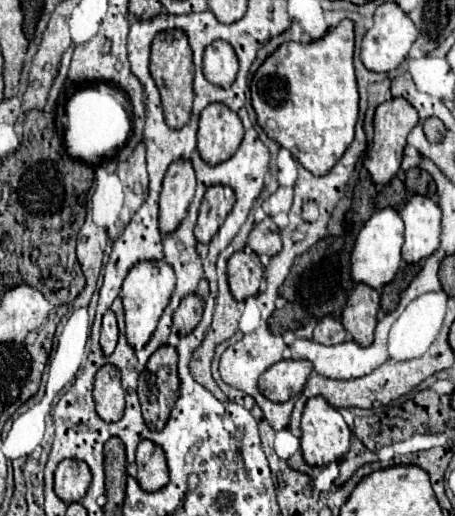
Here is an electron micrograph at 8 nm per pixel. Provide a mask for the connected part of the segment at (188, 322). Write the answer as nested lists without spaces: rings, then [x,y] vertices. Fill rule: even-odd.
[[[190,294],[180,302],[178,310],[174,312],[172,330],[178,336],[186,336],[186,334],[190,334],[190,330],[194,330],[198,326],[200,318],[202,318],[202,300],[196,294]]]

